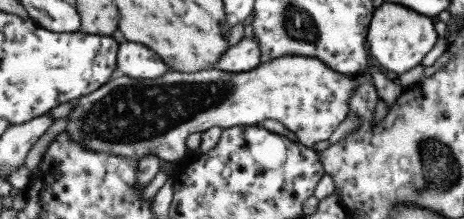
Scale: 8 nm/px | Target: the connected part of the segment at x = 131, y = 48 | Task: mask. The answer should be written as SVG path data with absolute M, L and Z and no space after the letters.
M128 40L120 42L116 65L121 75L138 80L162 78L172 72L168 64L146 45Z

